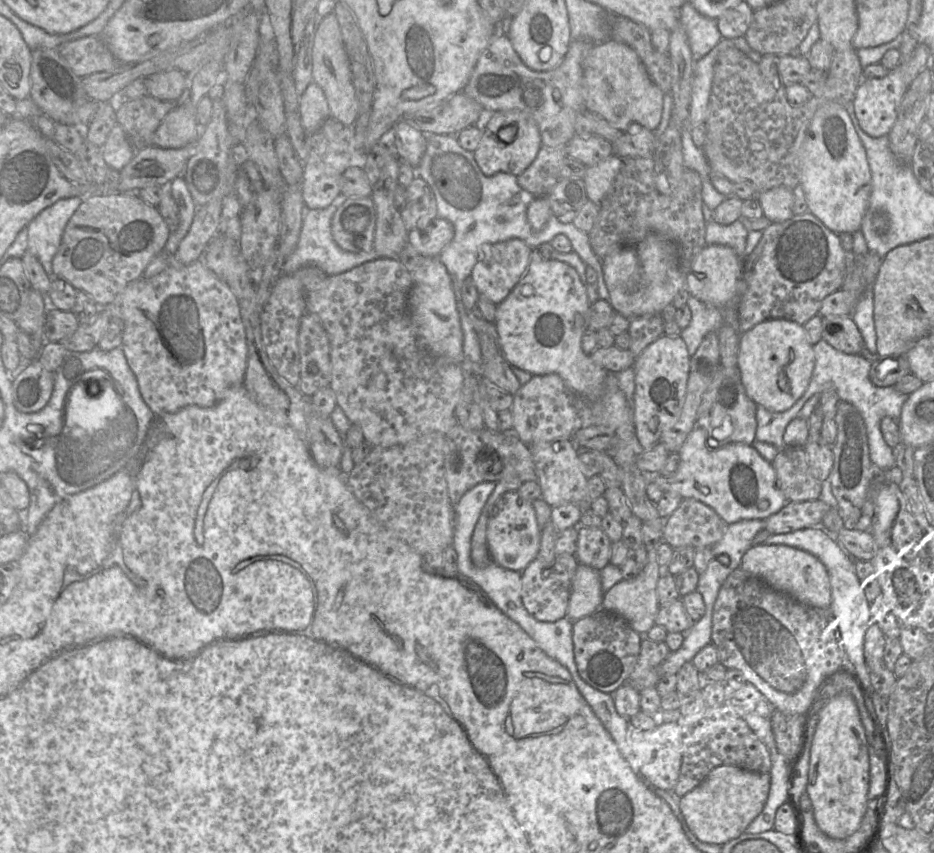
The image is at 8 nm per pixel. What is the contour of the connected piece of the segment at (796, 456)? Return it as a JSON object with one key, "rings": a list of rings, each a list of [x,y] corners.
{"rings":[[[785,447],[771,463],[776,486],[788,502],[821,501],[823,482],[812,473],[804,447]]]}

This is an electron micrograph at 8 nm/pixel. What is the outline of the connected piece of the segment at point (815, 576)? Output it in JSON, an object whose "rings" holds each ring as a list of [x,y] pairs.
{"rings":[[[786,545],[752,546],[743,556],[741,569],[806,606],[830,608],[831,582],[828,571],[818,558],[806,551]]]}

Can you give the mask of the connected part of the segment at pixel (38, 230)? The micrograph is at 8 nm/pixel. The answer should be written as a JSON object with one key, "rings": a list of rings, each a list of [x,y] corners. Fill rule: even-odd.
{"rings":[[[83,196],[60,199],[27,226],[27,251],[41,262],[51,281],[54,277],[53,259],[60,248],[65,228],[85,199]]]}

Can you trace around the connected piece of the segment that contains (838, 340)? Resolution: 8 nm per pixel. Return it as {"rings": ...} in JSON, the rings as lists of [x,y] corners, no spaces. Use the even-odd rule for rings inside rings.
{"rings":[[[851,315],[822,317],[822,339],[846,354],[860,354],[865,347],[862,334]]]}

